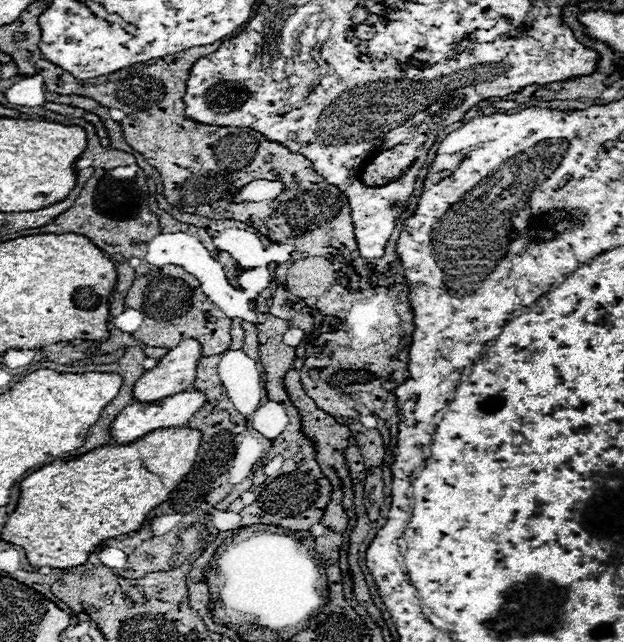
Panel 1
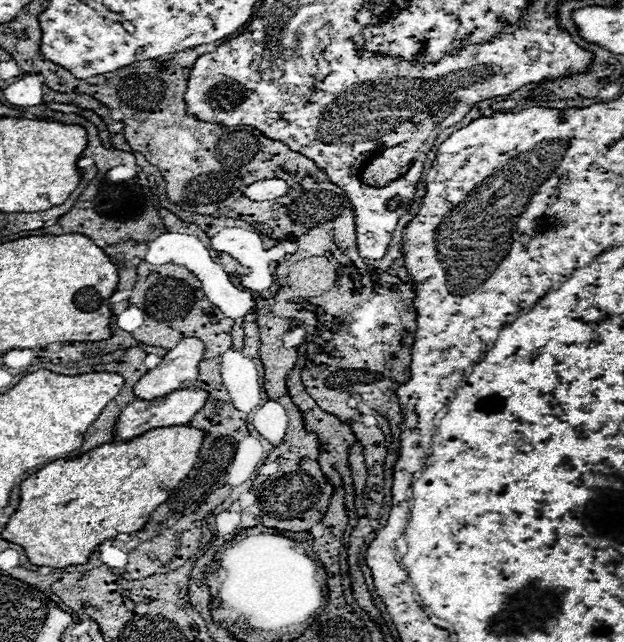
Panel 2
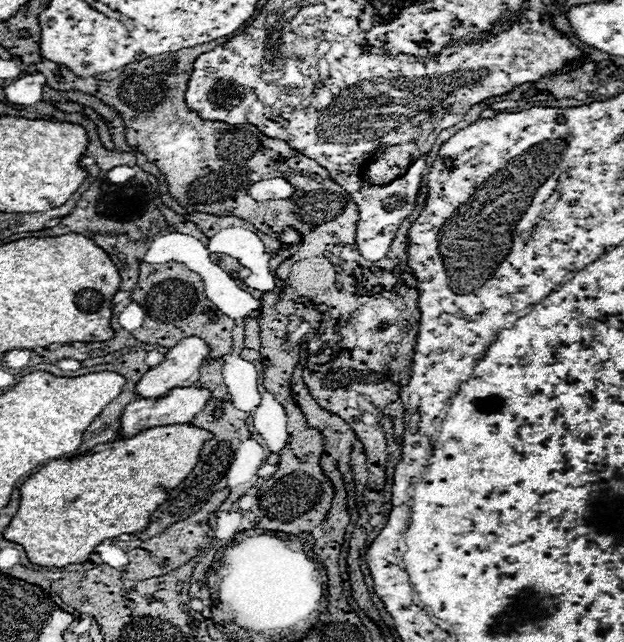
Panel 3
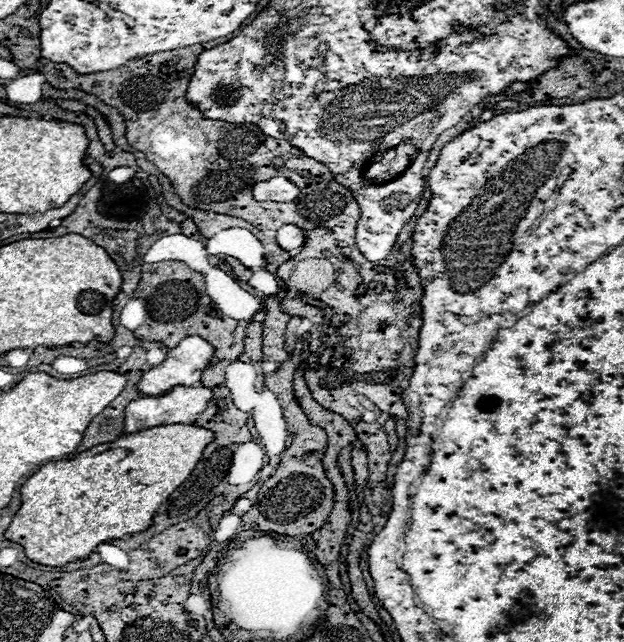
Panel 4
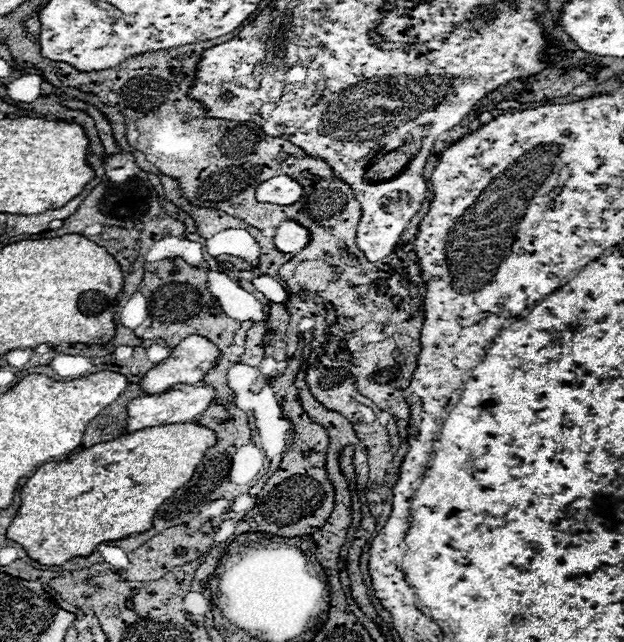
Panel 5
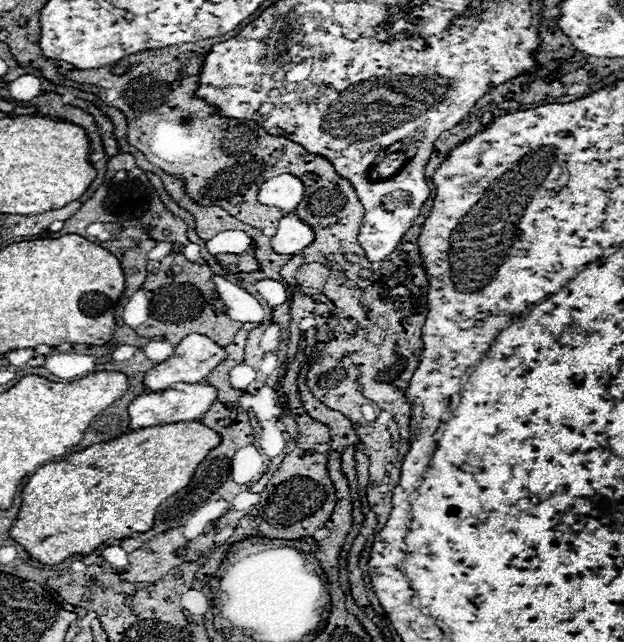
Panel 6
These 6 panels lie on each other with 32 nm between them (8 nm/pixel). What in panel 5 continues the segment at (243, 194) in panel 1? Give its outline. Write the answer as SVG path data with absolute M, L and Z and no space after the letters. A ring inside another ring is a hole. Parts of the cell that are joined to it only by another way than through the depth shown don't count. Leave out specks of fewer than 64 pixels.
M286 174L262 182L256 190L256 200L258 202L290 206L290 204L298 202L300 198L302 198L302 186Z

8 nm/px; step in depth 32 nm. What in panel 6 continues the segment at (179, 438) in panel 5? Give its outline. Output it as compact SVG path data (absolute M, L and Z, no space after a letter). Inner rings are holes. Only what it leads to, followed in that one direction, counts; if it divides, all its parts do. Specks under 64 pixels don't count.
M192 420L132 430L110 442L92 444L86 450L74 452L66 460L44 464L30 476L22 490L22 506L14 526L10 528L10 536L22 544L34 560L42 564L60 564L72 554L92 554L110 538L144 534L152 528L158 506L168 496L176 494L192 482L198 464L218 444L220 436L216 430Z

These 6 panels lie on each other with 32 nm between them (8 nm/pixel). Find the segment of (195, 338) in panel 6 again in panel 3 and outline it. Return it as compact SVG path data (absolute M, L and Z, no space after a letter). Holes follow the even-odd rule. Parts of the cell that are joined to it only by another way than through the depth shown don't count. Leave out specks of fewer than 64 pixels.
M188 336L180 340L178 346L170 348L156 368L150 368L140 378L136 394L142 398L160 398L176 386L194 386L208 358L210 346L198 336Z

